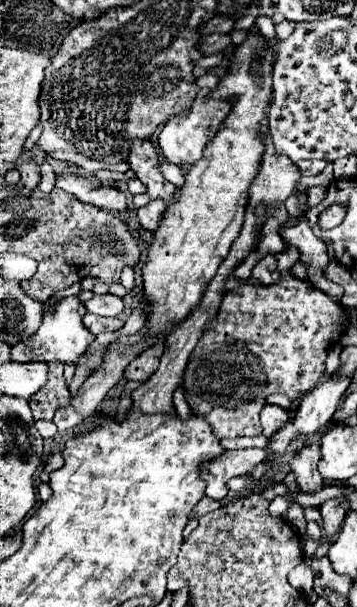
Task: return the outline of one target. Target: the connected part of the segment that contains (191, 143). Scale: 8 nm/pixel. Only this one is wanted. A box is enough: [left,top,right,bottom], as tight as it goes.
[158,89,230,165]

